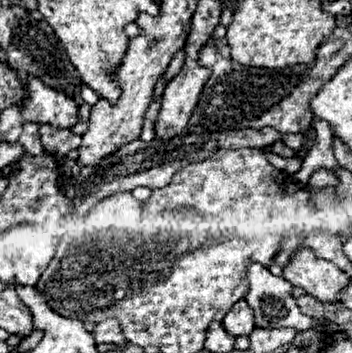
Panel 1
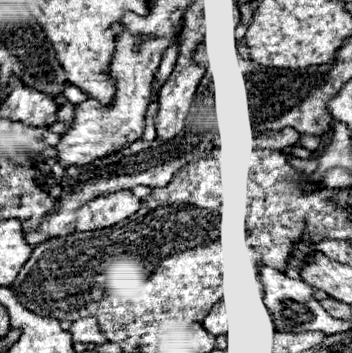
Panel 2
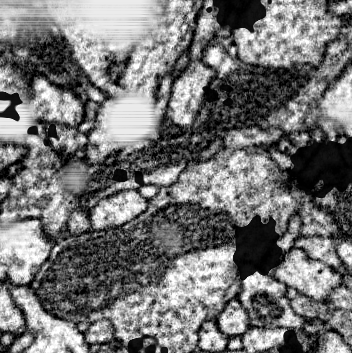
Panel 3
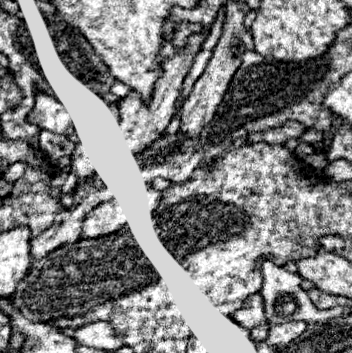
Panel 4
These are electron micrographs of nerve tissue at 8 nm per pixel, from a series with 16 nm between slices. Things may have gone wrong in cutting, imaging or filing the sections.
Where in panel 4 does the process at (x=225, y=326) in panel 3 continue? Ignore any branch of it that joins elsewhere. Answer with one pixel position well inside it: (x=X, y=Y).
(x=251, y=314)

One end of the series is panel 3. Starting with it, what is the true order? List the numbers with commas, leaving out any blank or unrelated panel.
3, 1, 2, 4

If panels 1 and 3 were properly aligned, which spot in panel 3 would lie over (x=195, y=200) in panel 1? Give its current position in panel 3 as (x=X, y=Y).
(x=201, y=198)

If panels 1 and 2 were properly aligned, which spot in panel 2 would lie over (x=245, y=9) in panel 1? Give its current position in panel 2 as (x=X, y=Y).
(x=264, y=10)

